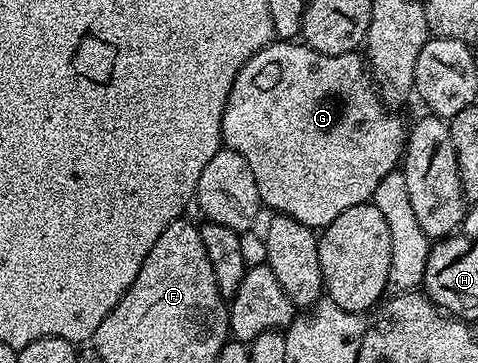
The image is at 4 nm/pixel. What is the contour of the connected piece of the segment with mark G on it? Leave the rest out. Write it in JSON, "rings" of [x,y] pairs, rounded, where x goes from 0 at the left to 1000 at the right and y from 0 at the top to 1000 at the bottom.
{"rings":[[[582,110],[563,121],[559,132],[544,135],[498,198],[494,226],[477,259],[477,281],[469,292],[464,394],[494,424],[502,424],[502,435],[510,435],[510,446],[519,446],[519,468],[527,468],[527,490],[536,490],[536,523],[544,534],[548,562],[565,570],[567,587],[615,601],[619,612],[659,634],[676,634],[728,570],[768,559],[780,543],[795,490],[803,490],[835,460],[849,405],[854,353],[847,339],[841,344],[837,322],[814,320],[808,306],[812,306],[810,289],[774,207],[774,190],[749,143],[669,149],[646,132],[636,116]]]}

